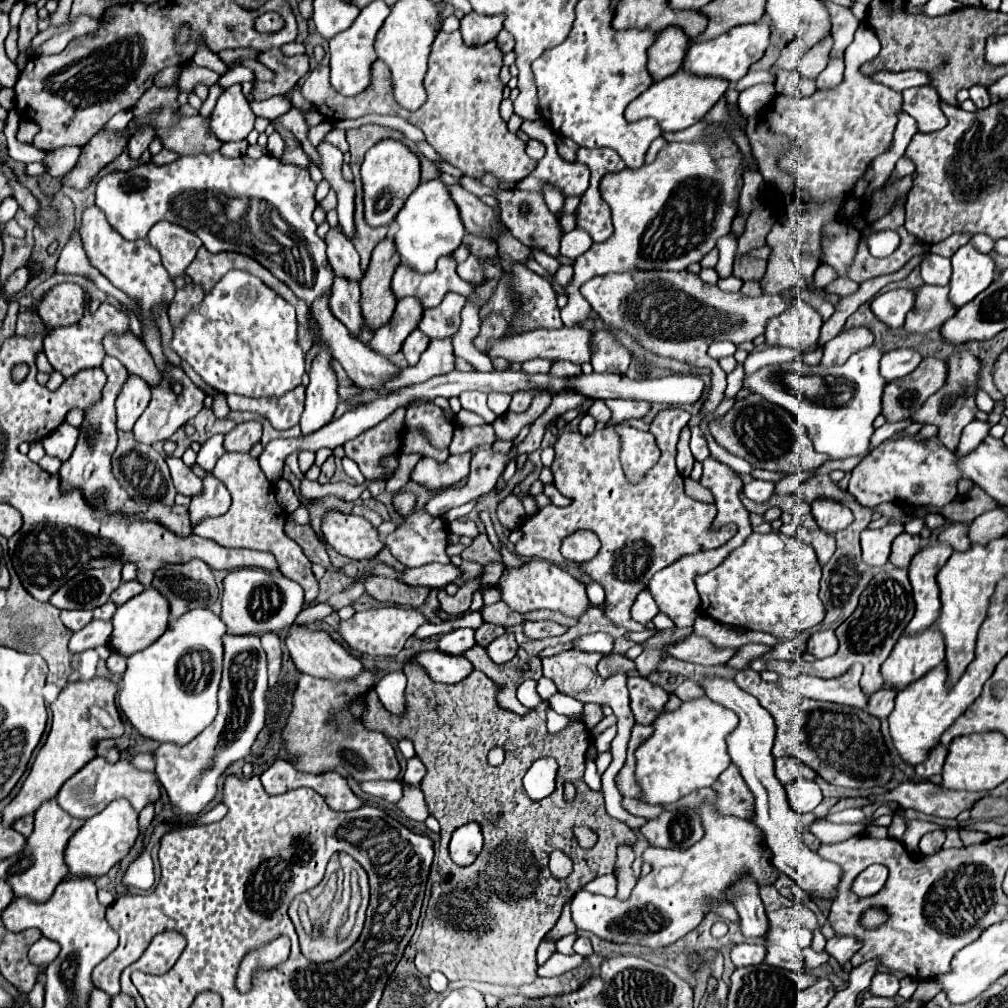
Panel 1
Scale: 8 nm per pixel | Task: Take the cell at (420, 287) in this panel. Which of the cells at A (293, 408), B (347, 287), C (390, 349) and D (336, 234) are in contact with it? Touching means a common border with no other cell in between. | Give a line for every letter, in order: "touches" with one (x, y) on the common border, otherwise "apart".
A: apart
B: apart
C: touches (413, 297)
D: apart

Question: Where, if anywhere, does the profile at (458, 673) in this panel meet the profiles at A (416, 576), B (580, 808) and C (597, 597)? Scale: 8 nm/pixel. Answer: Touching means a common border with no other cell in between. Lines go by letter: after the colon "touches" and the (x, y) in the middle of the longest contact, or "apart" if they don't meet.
A: apart
B: touches (433, 678)
C: apart

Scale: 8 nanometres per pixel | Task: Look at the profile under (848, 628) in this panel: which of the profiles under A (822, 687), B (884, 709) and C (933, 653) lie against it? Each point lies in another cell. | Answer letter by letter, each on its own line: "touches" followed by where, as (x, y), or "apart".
A: touches (845, 673)
B: touches (876, 691)
C: touches (886, 659)

